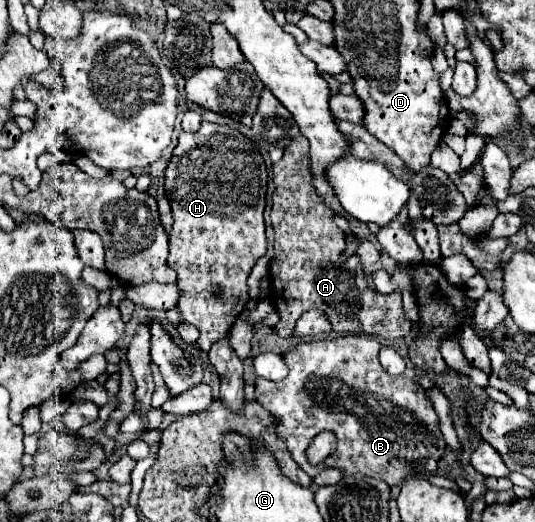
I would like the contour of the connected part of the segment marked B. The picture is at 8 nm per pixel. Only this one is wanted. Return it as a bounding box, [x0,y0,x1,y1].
[257,336,445,486]

